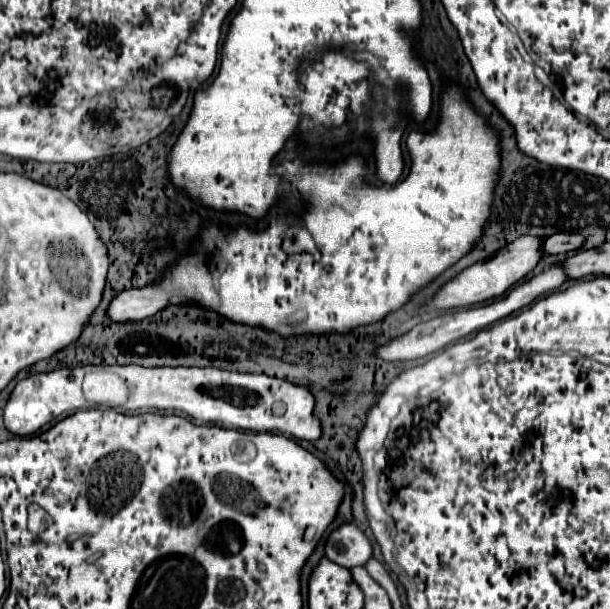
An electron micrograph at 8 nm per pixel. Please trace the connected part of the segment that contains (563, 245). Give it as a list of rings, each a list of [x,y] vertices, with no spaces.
[[[568,233],[550,235],[544,241],[544,251],[546,253],[568,253],[568,251],[578,251],[582,247],[584,247],[584,237],[568,235]]]

